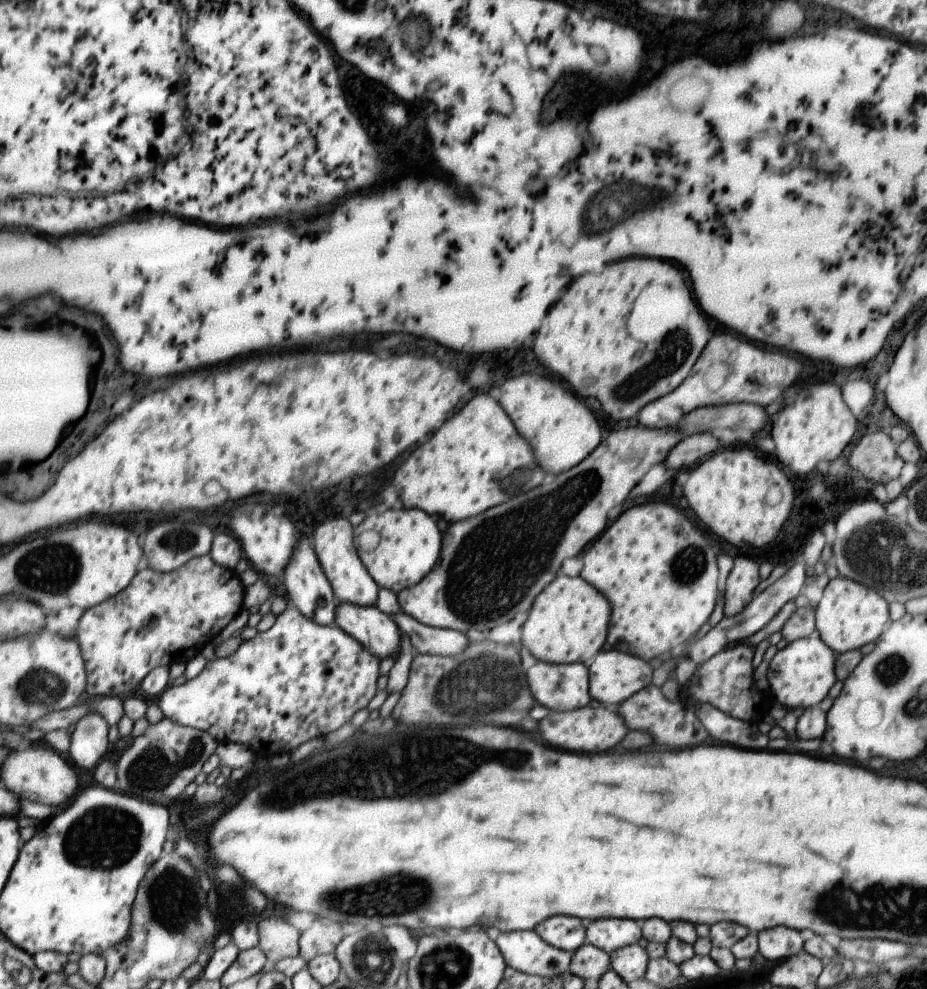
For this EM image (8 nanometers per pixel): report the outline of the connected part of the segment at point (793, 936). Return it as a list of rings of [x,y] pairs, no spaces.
[[[775,926],[767,932],[757,933],[757,952],[764,960],[781,961],[798,954],[804,946],[801,934],[785,926]]]

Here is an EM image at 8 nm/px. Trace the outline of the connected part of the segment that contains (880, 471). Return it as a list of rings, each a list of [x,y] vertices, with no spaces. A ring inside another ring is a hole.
[[[881,431],[865,434],[853,445],[847,464],[865,480],[871,480],[875,485],[885,484],[899,476],[899,470],[903,466],[895,449],[896,443],[890,434]]]

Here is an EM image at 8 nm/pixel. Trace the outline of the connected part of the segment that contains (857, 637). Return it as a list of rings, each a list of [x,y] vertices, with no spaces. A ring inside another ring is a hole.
[[[839,575],[828,580],[814,608],[815,631],[822,636],[827,648],[840,653],[854,651],[867,642],[876,641],[885,628],[885,622],[887,622],[885,598],[874,589]]]

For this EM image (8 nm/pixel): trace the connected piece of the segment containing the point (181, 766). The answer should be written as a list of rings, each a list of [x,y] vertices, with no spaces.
[[[171,718],[150,724],[143,734],[133,739],[115,764],[118,771],[116,789],[157,804],[175,802],[203,771],[204,764],[217,753],[219,746],[220,742],[209,732],[183,726]]]

